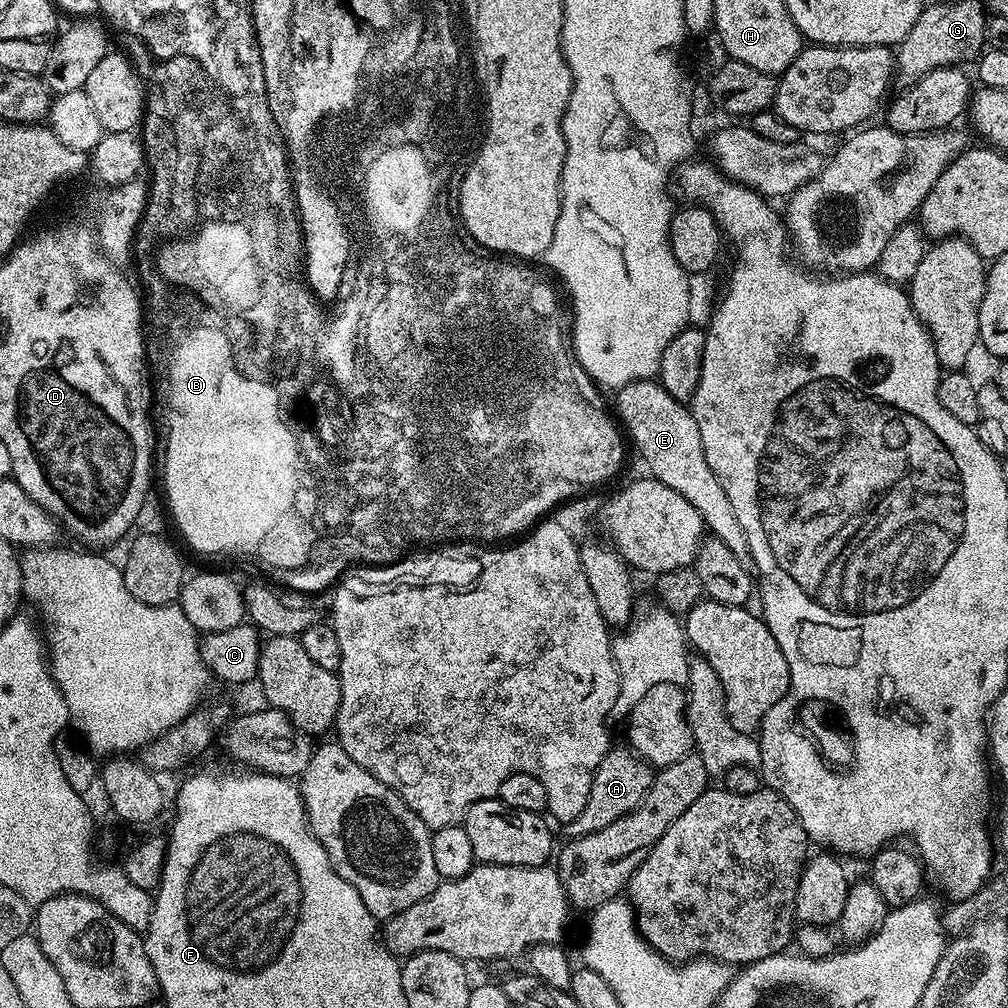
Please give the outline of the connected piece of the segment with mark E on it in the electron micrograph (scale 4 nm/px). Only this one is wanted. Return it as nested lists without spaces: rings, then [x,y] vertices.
[[[655,379],[636,380],[633,384],[626,384],[615,396],[619,423],[630,440],[632,435],[645,466],[652,471],[649,472],[651,479],[682,494],[682,498],[686,498],[686,502],[698,510],[705,529],[715,539],[726,542],[734,558],[738,558],[744,568],[751,569],[752,555],[746,534],[742,530],[742,522],[738,522],[738,514],[734,514],[734,506],[730,506],[730,498],[726,498],[722,482],[718,482],[714,470],[710,470],[706,462],[702,438],[698,434],[698,422],[694,422],[691,407],[685,401],[670,398],[670,394],[666,394],[666,390]]]

